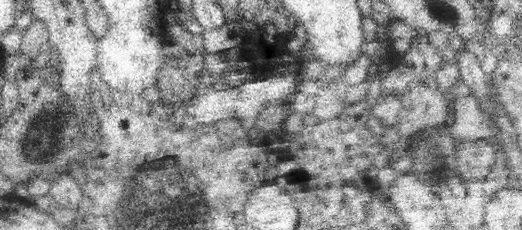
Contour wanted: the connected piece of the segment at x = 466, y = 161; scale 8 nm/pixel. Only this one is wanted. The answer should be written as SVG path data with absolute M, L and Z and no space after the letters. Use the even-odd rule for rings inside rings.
M459 140L459 159L457 160L457 169L465 180L483 182L487 178L495 154L493 147L488 140L477 140L477 142L463 142Z

